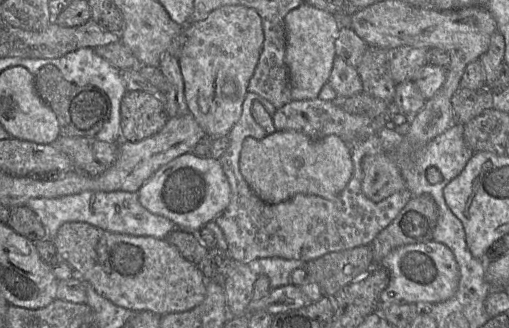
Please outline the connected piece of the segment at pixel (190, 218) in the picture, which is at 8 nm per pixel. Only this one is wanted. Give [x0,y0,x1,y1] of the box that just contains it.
[137,154,231,234]

